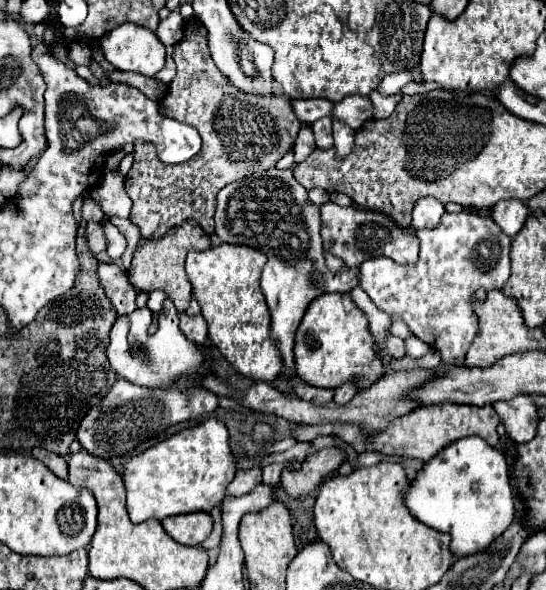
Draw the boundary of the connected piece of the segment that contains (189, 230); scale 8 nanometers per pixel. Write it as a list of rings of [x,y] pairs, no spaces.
[[[186,221],[186,223],[170,229],[158,241],[140,239],[140,243],[134,251],[128,279],[138,291],[154,291],[154,289],[164,291],[172,299],[174,307],[182,313],[182,311],[186,311],[186,307],[192,299],[192,285],[190,285],[186,271],[184,271],[184,259],[186,259],[188,251],[202,251],[202,249],[208,249],[210,245],[212,245],[210,237],[202,231],[202,227],[196,221]]]

